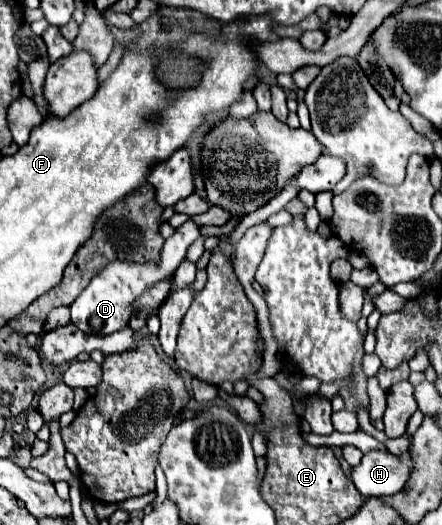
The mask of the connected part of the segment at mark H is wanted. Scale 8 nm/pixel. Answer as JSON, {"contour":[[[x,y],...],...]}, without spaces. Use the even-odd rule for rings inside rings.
{"contour":[[[370,450],[364,454],[362,462],[356,468],[352,468],[352,482],[358,488],[358,492],[364,496],[390,496],[390,494],[398,494],[404,488],[410,474],[412,474],[410,450],[406,450],[400,456],[388,450]]]}

